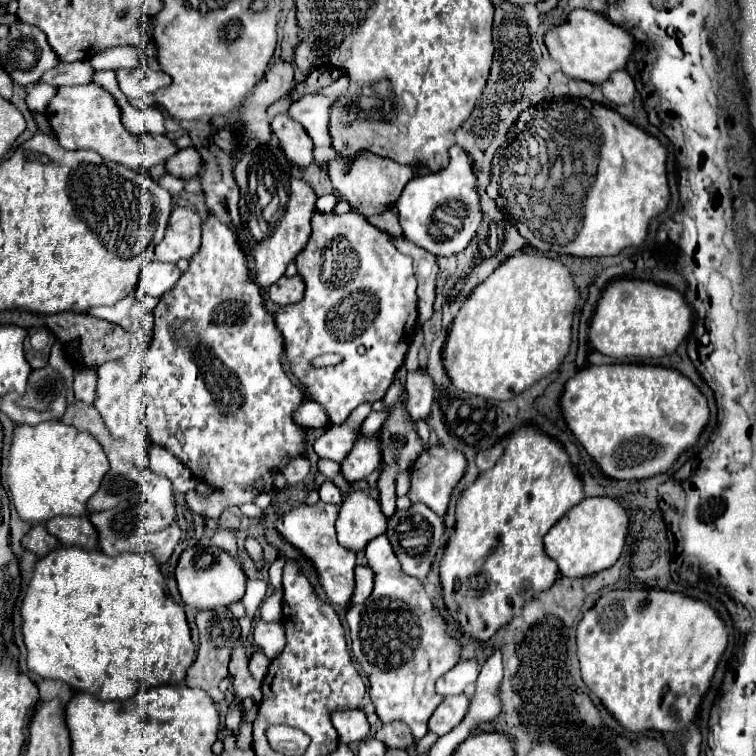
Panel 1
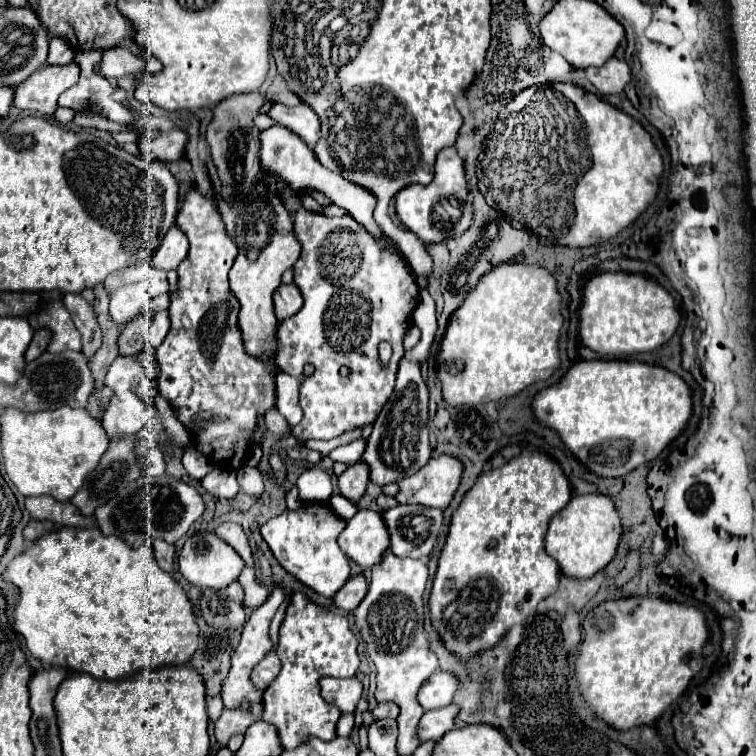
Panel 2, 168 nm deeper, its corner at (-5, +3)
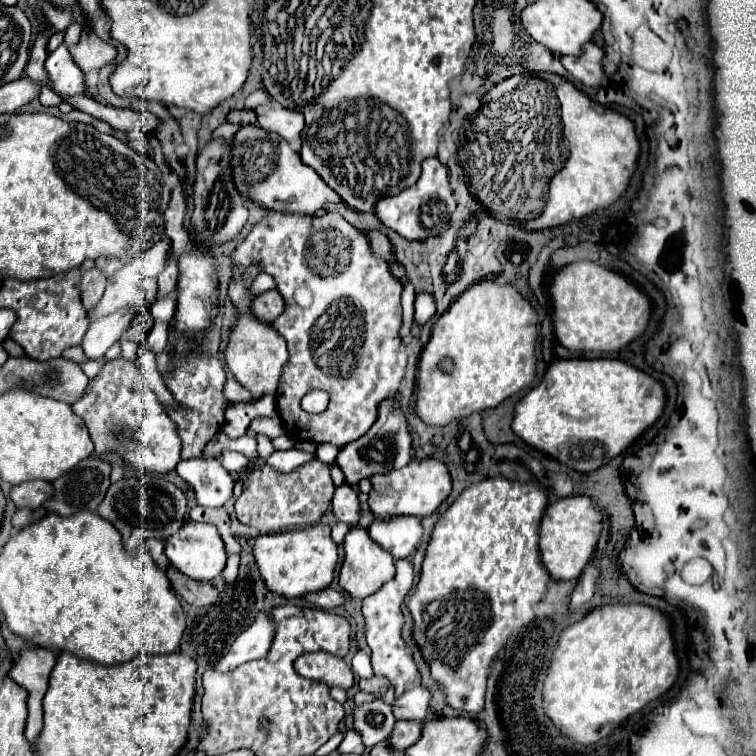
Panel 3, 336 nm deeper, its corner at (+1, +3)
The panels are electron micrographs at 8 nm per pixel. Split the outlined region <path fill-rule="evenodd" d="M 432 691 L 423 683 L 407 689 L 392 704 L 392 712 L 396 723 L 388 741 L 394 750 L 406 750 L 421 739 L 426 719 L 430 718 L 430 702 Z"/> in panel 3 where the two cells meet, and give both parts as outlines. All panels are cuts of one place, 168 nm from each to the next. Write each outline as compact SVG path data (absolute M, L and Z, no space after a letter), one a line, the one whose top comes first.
M423 683L407 689L401 697L396 698L392 704L392 712L398 720L423 720L430 718L430 702L432 700L432 691L430 687Z
M398 720L393 732L388 736L388 741L394 750L406 750L421 739L423 726L423 720Z

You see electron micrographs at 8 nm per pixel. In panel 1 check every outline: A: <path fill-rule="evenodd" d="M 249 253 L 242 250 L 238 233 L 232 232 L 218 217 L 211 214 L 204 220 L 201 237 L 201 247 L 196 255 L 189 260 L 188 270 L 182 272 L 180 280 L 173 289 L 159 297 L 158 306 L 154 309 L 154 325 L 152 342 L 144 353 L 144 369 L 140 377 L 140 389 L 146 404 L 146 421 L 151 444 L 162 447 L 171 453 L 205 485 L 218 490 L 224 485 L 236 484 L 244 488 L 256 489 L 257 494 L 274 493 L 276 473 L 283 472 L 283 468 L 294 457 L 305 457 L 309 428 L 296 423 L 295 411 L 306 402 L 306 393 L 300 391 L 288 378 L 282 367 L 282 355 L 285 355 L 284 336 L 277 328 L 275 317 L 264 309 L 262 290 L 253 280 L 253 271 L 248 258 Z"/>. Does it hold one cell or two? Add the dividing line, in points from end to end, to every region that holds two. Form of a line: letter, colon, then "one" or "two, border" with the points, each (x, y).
A: one

